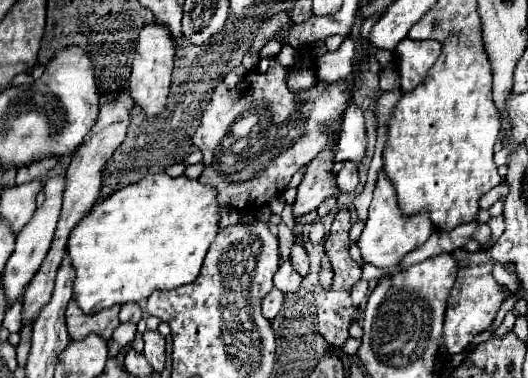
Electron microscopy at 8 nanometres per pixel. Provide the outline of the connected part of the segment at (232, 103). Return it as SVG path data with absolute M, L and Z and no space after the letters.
M368 50L354 54L352 58L354 70L350 78L336 80L334 84L326 84L318 80L318 84L306 92L308 100L302 100L302 110L296 102L296 96L290 92L290 88L286 88L286 66L280 66L276 60L272 60L266 72L250 70L246 78L238 82L234 88L228 88L224 82L216 86L200 118L200 126L192 136L192 144L198 146L203 155L204 172L200 180L218 190L218 202L222 206L232 206L240 212L256 212L270 198L286 190L296 170L306 166L308 160L314 160L314 156L318 156L320 150L324 150L326 146L334 146L338 142L346 104L350 104L350 98L354 96L360 84L360 62L364 56L368 56Z

